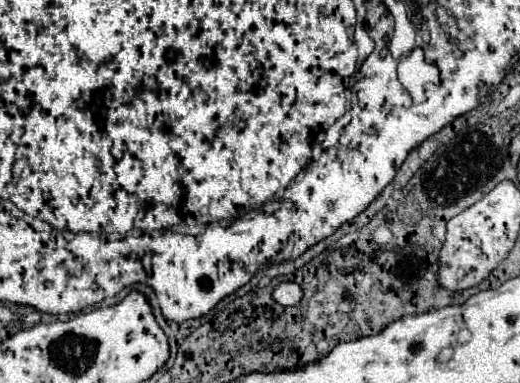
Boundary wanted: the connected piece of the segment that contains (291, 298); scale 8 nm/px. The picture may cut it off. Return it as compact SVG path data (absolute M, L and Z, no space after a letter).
M286 281L286 283L278 283L276 289L274 289L274 299L284 305L284 307L290 307L290 305L298 305L300 299L302 299L302 289L300 285L292 283L292 281Z

